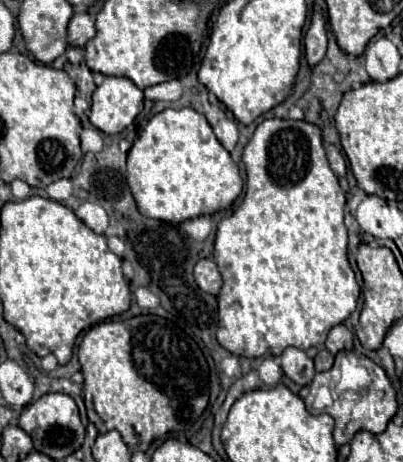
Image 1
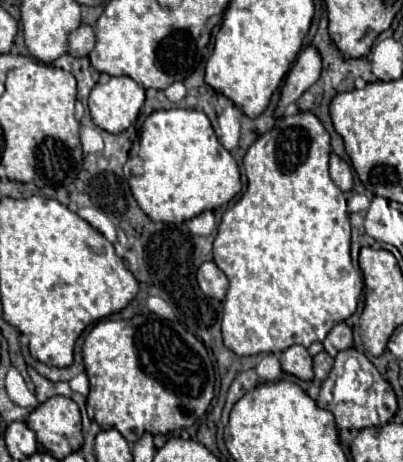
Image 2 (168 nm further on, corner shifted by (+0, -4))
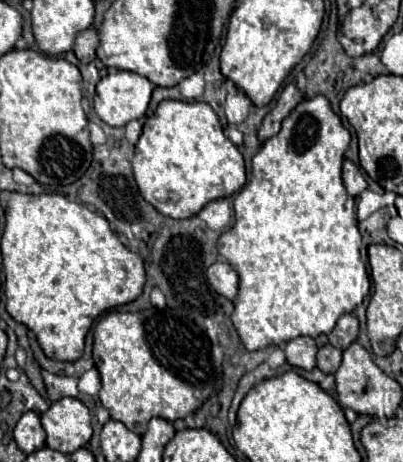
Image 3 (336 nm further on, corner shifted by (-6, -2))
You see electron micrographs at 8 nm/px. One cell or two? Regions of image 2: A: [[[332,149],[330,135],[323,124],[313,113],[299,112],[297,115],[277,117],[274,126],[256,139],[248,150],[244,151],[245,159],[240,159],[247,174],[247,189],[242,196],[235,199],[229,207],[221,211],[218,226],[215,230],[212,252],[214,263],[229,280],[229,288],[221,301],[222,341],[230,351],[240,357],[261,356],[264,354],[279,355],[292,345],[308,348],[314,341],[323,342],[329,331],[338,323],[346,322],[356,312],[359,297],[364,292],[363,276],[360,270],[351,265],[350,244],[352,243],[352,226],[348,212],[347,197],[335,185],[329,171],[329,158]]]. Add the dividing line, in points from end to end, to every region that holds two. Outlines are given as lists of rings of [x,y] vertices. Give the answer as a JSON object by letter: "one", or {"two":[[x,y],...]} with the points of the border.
{"A":"one"}

